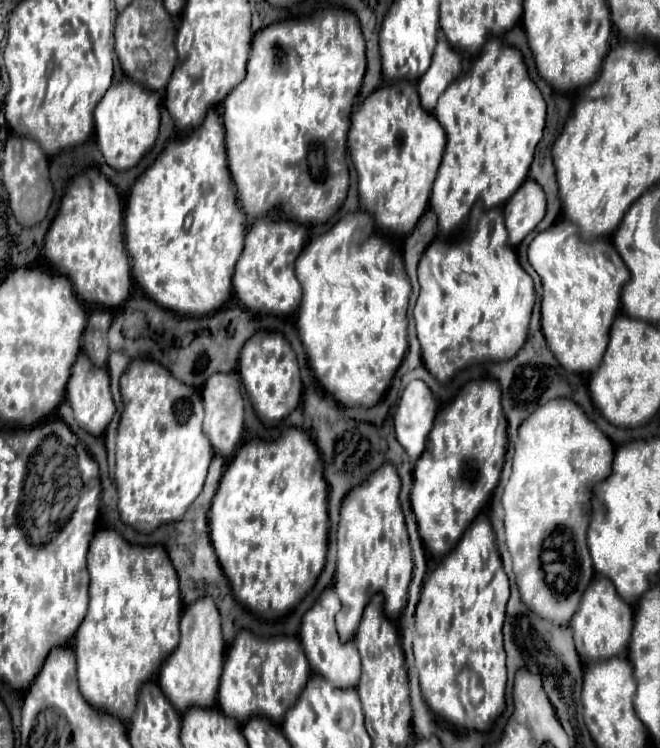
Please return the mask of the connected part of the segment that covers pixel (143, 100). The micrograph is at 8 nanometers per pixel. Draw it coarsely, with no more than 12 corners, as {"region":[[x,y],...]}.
{"region":[[111,84],[95,136],[109,166],[129,170],[159,132],[159,92]]}

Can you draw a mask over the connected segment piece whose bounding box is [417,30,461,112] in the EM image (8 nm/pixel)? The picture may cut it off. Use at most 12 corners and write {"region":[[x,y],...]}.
{"region":[[439,30],[431,66],[417,82],[423,108],[459,74],[461,56]]}

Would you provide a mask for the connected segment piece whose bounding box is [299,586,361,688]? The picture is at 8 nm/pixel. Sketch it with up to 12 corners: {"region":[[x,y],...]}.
{"region":[[327,586],[303,614],[311,672],[333,686],[359,682],[353,640],[335,632],[339,598]]}

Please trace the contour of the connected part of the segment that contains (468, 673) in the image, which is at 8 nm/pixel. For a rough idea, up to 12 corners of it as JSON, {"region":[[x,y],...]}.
{"region":[[479,514],[423,582],[429,708],[487,730],[505,708],[509,580]]}

